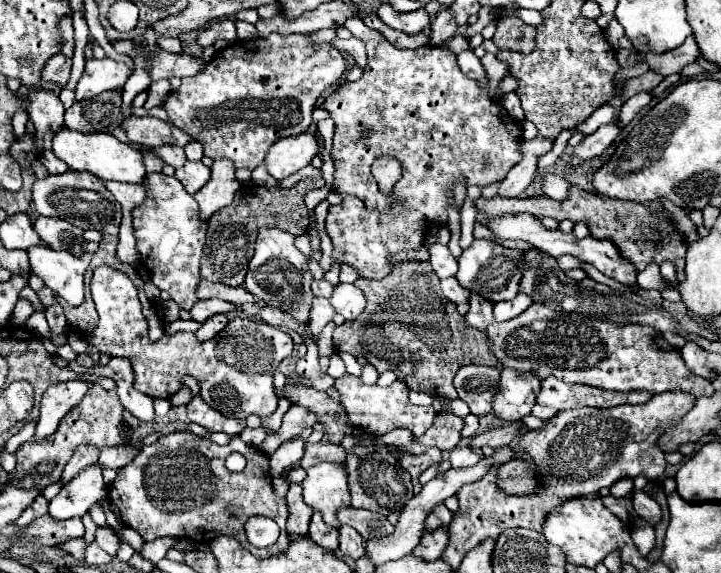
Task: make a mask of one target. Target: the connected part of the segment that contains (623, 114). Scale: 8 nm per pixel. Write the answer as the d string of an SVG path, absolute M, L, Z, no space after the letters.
M639 92L637 96L631 96L631 98L623 104L623 108L621 108L621 112L619 112L619 124L621 124L621 126L627 126L627 124L637 116L637 112L639 112L641 108L645 108L651 100L653 100L653 94L651 94L651 92Z

